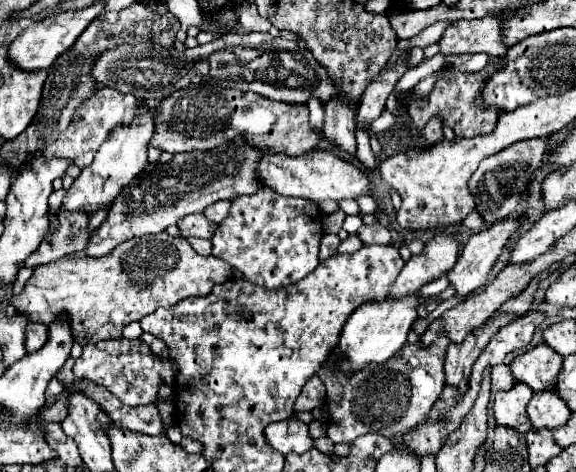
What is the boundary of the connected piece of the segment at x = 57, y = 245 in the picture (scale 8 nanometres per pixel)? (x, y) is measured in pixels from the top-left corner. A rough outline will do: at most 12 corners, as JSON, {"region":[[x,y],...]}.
{"region":[[64,215],[26,267],[54,263],[88,243],[88,215]]}

